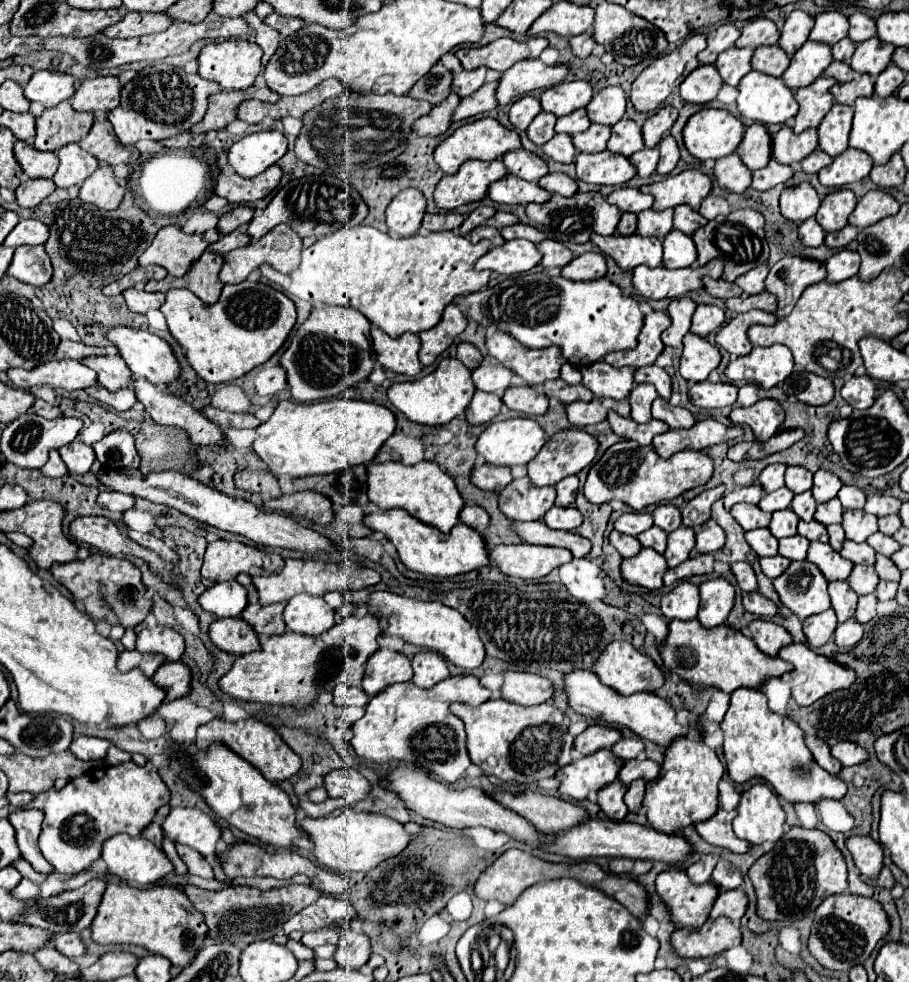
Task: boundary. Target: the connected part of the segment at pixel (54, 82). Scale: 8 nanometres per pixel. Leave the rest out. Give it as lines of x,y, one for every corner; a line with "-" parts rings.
36,71
24,87
24,95
30,101
42,103
44,107
54,107
70,99
76,91
76,79
60,71

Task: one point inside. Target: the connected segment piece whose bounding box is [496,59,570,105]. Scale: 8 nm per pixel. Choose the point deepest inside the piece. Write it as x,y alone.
525,76

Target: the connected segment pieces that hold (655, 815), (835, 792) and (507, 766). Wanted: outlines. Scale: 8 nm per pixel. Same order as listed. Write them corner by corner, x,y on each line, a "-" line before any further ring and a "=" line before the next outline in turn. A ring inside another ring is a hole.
676,737
676,741
672,741
672,745
664,751
660,777
646,783
644,807
648,809
648,823
658,831
674,833
712,817
718,809
718,783
722,775
724,765
702,739
=
736,689
730,695
730,707
720,723
724,731
724,761
732,781
744,783
752,777
762,777
774,791
790,803
818,799
842,799
846,783
826,773
812,757
804,731
786,715
774,713
768,707
766,695
758,689
=
488,699
478,707
452,703
450,711
464,721
470,759
474,765
482,767
488,777
500,781
516,779
518,783
530,785
536,779
552,777
556,769
572,761
570,749
574,737
562,725
562,713
556,713
550,703
522,707
504,699

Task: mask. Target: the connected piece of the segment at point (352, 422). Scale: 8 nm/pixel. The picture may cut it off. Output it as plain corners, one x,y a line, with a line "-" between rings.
354,399
316,403
280,401
274,415
256,427
258,437
252,447
274,475
324,475
372,461
382,443
394,433
394,427
394,413
376,403

